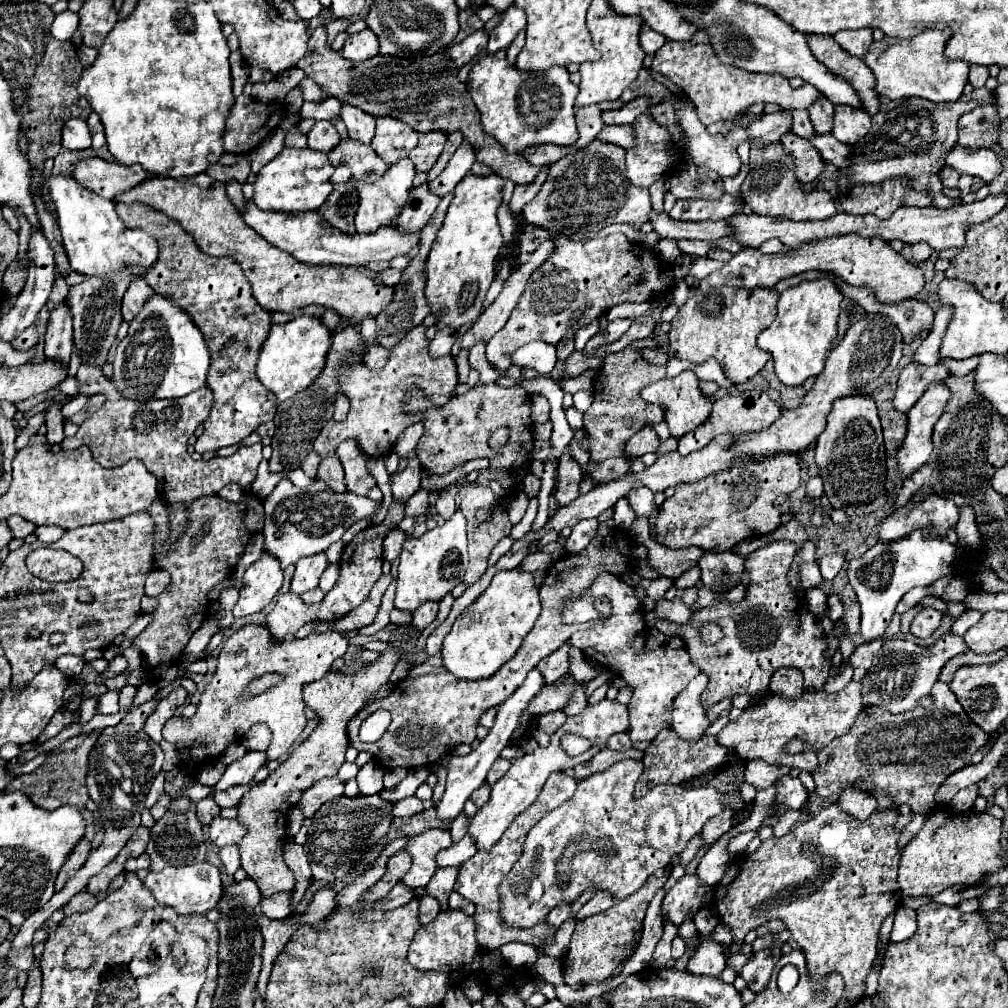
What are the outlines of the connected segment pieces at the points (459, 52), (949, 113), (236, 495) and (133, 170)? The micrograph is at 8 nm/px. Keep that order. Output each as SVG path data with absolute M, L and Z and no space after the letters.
M478 30L474 34L470 34L468 38L464 38L460 44L454 44L448 48L448 58L452 58L452 66L462 68L464 64L468 64L474 56L478 56L488 42L488 34Z
M986 86L976 88L970 94L962 94L956 102L934 104L924 98L908 98L900 106L890 112L878 112L872 116L872 130L864 142L852 148L852 164L844 168L850 186L854 184L874 184L882 182L890 176L908 176L912 180L914 190L932 190L932 206L948 208L956 202L942 193L942 182L938 172L944 166L944 158L948 150L956 146L956 124L962 114L974 110L980 104L996 104L994 92Z
M228 484L228 486L224 486L224 490L220 490L220 498L228 500L228 502L240 502L242 500L242 488L238 484Z
M84 158L78 160L70 176L86 190L102 198L114 198L116 194L138 186L150 174L142 170L142 166L122 166L102 158Z

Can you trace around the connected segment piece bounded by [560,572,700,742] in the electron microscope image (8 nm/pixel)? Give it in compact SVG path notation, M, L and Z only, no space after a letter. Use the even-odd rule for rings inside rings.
M608 572L600 574L594 582L588 586L588 590L582 592L580 598L572 598L560 608L562 622L572 624L580 620L592 620L594 598L606 596L610 600L612 614L606 620L594 624L594 628L590 630L574 632L570 642L576 648L580 648L588 658L598 662L602 668L620 670L626 684L634 686L632 700L628 704L628 712L630 712L628 736L632 742L638 742L638 740L652 742L660 730L672 728L672 702L688 686L688 682L700 672L700 668L692 664L690 654L684 648L672 650L670 646L660 646L652 652L644 652L646 624L640 612L642 604L634 596L632 586L624 584L618 576L608 574Z

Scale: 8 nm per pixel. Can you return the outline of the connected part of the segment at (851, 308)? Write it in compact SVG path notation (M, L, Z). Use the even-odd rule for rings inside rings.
M844 298L842 302L840 302L840 316L838 316L838 340L834 340L832 342L832 348L836 348L838 344L840 344L840 340L842 340L842 336L846 334L846 330L848 330L848 326L852 326L852 322L856 322L856 320L860 320L860 318L864 318L864 308L858 304L858 302L854 302L854 300L850 300L850 298Z

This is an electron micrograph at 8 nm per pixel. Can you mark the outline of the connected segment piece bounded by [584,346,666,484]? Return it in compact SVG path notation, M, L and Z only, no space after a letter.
M627 346L622 352L606 354L604 366L598 370L594 382L594 404L584 412L584 430L590 438L588 452L588 476L596 484L614 482L630 470L632 458L624 454L626 442L644 426L652 426L664 420L662 406L648 404L640 398L640 388L654 380L656 372L666 372L666 364L656 366L643 358L642 350Z

